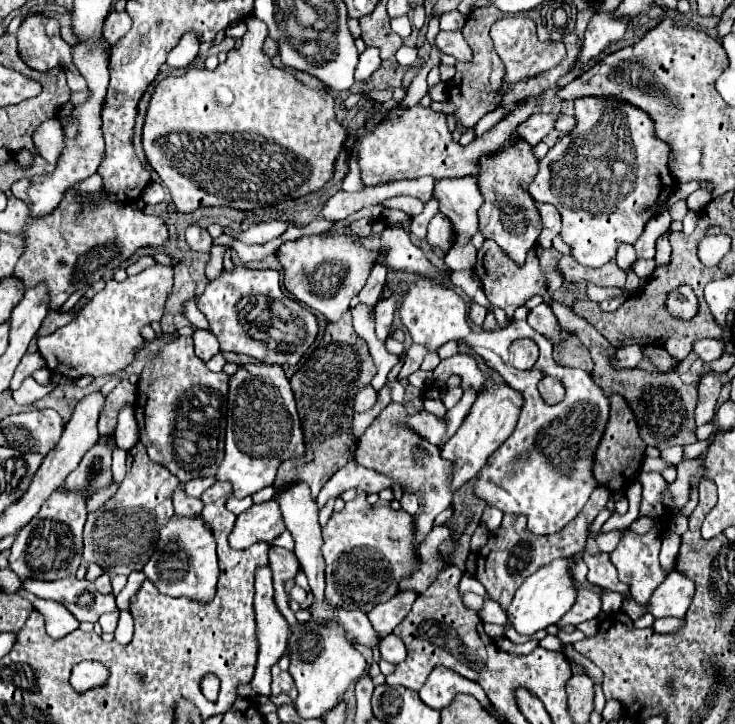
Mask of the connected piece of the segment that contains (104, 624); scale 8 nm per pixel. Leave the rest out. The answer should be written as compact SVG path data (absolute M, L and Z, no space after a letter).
M119 609L114 612L103 614L98 622L102 628L103 633L112 633L117 627L117 622L119 618Z

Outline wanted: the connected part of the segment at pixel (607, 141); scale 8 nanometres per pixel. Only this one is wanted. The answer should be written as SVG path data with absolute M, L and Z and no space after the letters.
M586 96L574 100L576 108L576 130L560 138L546 158L540 160L540 170L528 186L528 192L536 202L550 202L562 214L562 240L572 248L572 256L592 268L600 268L616 256L618 244L634 244L650 218L654 218L664 206L670 194L676 190L678 182L670 172L672 148L656 138L656 122L648 112L640 110L630 102L616 98Z

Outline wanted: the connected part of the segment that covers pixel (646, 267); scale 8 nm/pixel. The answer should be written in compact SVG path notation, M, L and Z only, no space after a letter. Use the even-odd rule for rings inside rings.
M636 260L636 262L632 264L632 270L634 270L640 278L644 278L644 276L648 278L654 268L656 268L656 262L654 262L654 260Z

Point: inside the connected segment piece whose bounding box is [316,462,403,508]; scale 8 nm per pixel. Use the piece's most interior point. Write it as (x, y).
(353, 476)

